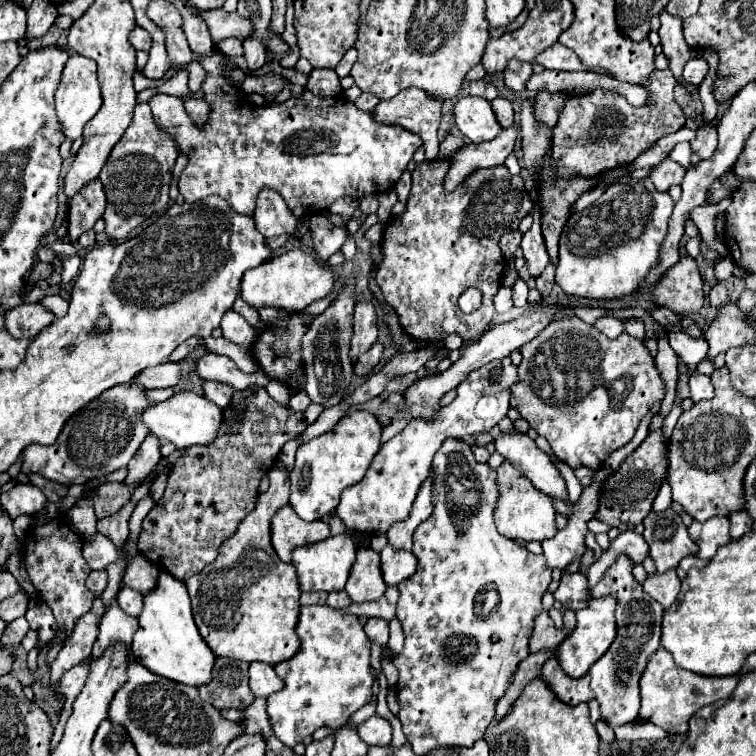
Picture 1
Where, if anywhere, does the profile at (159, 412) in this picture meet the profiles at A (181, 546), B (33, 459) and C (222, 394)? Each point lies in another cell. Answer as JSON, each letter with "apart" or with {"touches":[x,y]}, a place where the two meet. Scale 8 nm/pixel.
{"A":{"touches":[214,436]},"B":{"touches":[142,420]},"C":{"touches":[212,402]}}

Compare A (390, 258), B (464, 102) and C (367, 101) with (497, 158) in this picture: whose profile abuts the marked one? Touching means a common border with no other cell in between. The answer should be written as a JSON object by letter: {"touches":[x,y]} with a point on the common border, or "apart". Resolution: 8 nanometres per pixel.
{"A":{"touches":[467,179]},"B":{"touches":[485,141]},"C":"apart"}

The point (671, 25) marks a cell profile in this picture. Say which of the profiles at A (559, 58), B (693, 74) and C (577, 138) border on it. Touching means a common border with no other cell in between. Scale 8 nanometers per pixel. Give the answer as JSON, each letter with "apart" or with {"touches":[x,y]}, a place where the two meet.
{"A":"apart","B":{"touches":[683,67]},"C":{"touches":[673,75]}}

